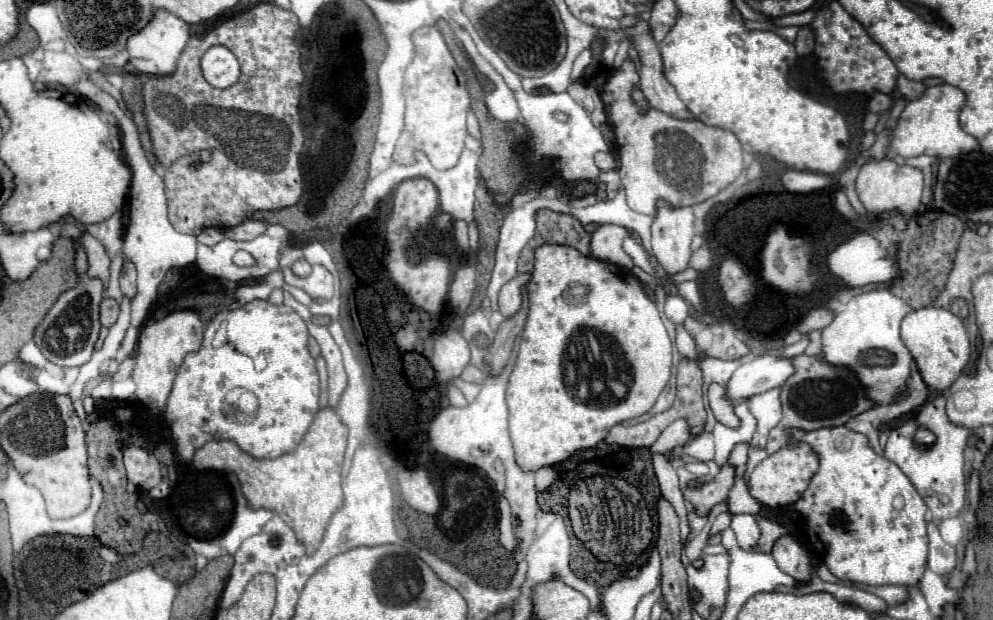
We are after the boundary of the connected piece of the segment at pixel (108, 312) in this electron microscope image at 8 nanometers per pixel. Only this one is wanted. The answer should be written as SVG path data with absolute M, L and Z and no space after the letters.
M105 297L101 301L101 325L111 327L117 321L117 315L119 315L119 305L113 299Z

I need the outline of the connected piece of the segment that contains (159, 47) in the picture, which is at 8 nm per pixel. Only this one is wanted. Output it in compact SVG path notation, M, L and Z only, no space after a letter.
M155 11L153 19L137 31L137 35L129 37L127 43L127 53L129 60L125 65L125 71L128 73L143 73L143 75L171 75L177 66L177 59L181 57L181 51L190 38L189 23L183 19L177 19L177 15L169 11Z

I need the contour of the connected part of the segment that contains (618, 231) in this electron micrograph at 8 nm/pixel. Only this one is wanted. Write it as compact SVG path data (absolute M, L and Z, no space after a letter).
M601 225L591 239L591 249L593 249L593 257L601 259L601 261L609 261L615 265L627 263L627 255L621 255L621 241L625 237L625 233L629 233L625 227L617 227L617 225Z

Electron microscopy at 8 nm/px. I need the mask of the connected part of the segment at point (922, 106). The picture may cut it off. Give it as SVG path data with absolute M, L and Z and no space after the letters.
M941 83L929 87L921 99L909 101L903 109L903 115L899 119L897 131L893 133L893 141L889 145L887 157L893 159L895 155L901 157L915 157L915 155L931 155L931 157L957 157L963 153L969 153L977 149L977 141L961 131L959 127L959 111L965 103L965 95L961 89Z

